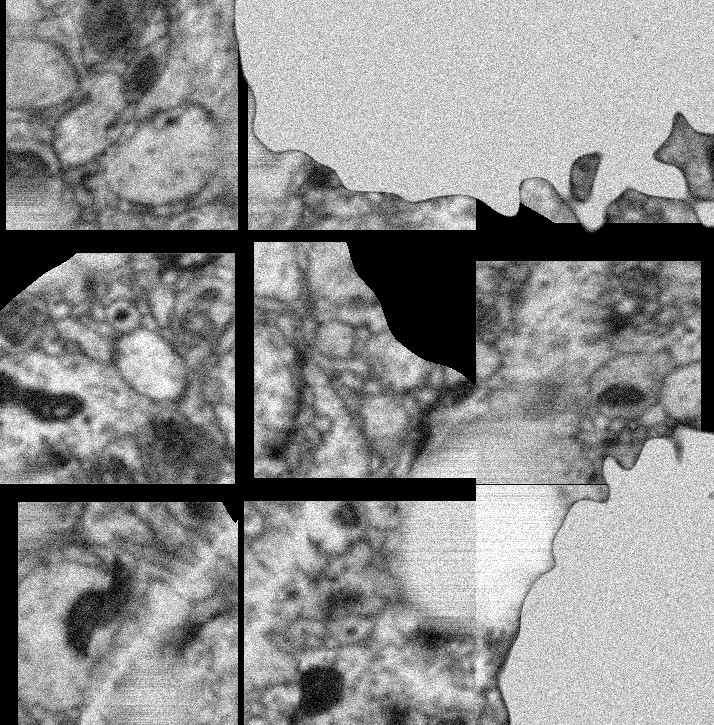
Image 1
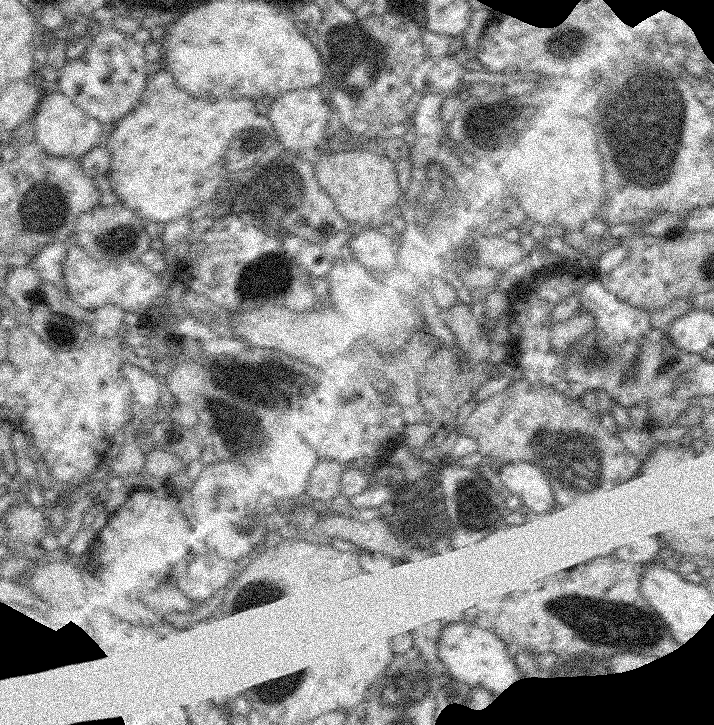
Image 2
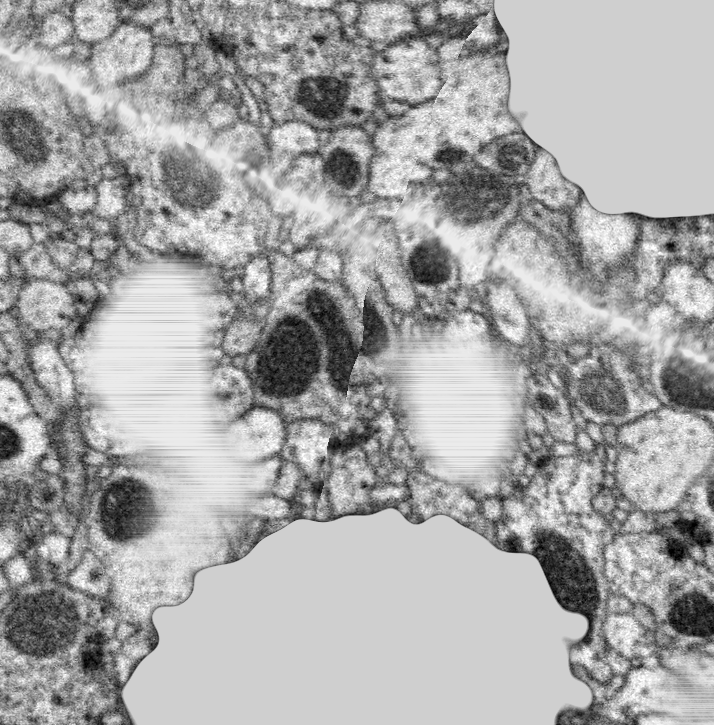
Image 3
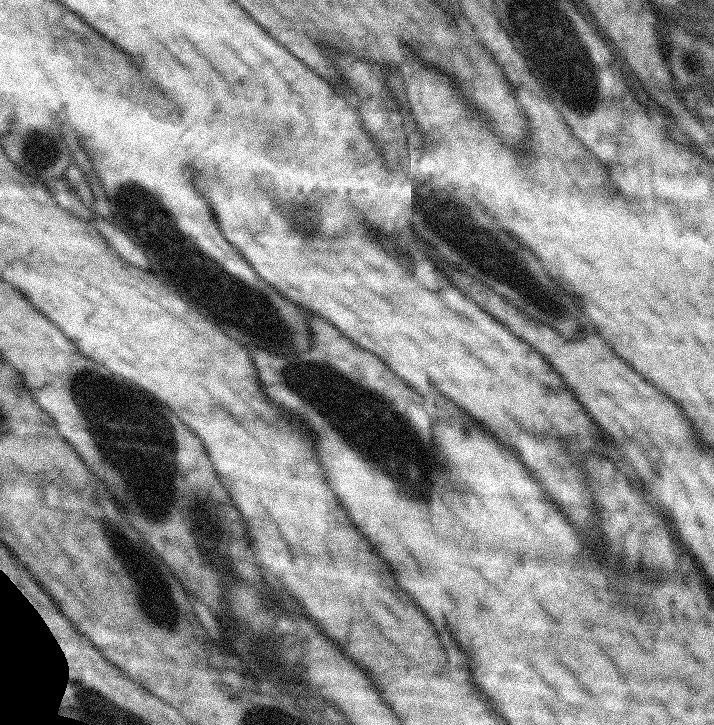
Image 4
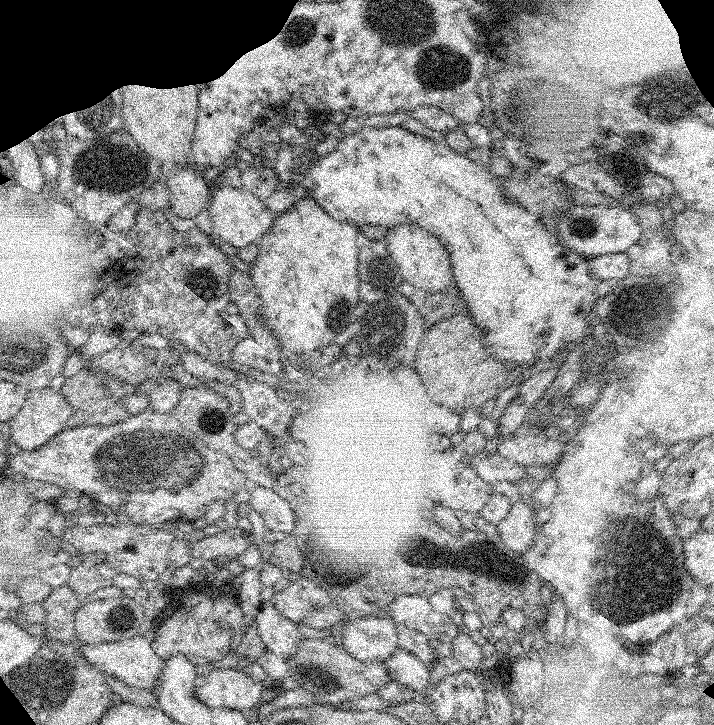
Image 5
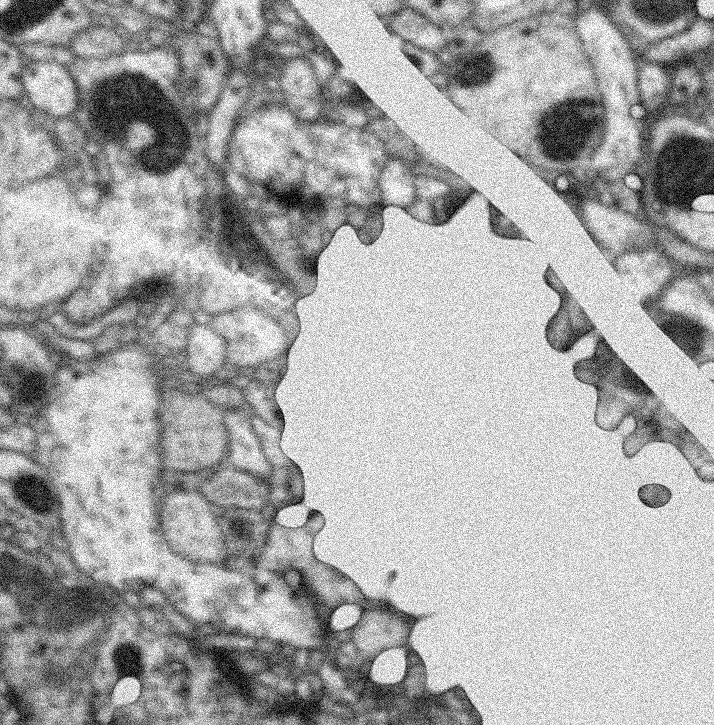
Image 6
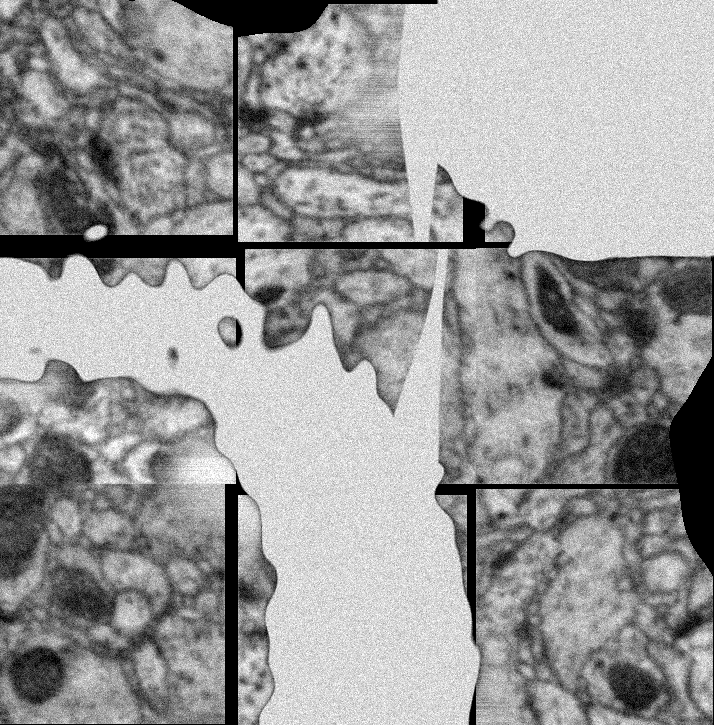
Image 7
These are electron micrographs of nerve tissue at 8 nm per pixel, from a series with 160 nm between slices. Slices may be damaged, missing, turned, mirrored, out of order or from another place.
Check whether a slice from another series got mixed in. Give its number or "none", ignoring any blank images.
4

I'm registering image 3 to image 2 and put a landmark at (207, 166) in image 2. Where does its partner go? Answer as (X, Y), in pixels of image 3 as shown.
(472, 143)

